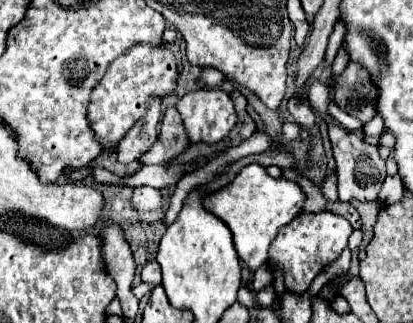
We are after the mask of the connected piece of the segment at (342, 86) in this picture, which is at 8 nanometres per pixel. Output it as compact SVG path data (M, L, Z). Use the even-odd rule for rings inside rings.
M349 64L347 70L337 78L333 98L341 110L349 112L363 124L375 116L377 88L369 82L365 68L359 64Z

